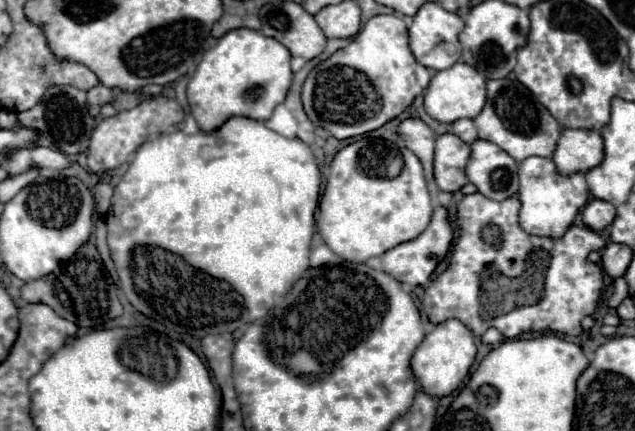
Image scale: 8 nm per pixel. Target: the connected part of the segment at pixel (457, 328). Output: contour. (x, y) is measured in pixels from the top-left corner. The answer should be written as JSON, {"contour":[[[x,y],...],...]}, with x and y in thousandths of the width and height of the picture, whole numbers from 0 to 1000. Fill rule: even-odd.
{"contour":[[[709,740],[687,754],[687,763],[668,782],[668,791],[658,800],[649,828],[646,852],[668,912],[677,912],[683,921],[702,921],[712,916],[731,889],[746,842],[746,828],[750,828],[750,800],[743,773],[724,745]]]}

